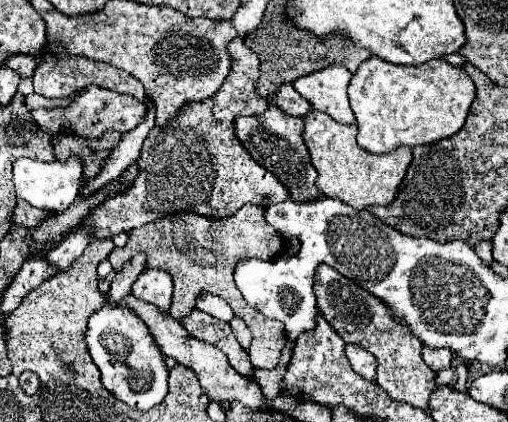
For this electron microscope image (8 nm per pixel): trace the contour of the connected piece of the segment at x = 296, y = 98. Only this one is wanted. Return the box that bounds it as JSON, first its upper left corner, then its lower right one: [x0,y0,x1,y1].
[273,84,311,116]

